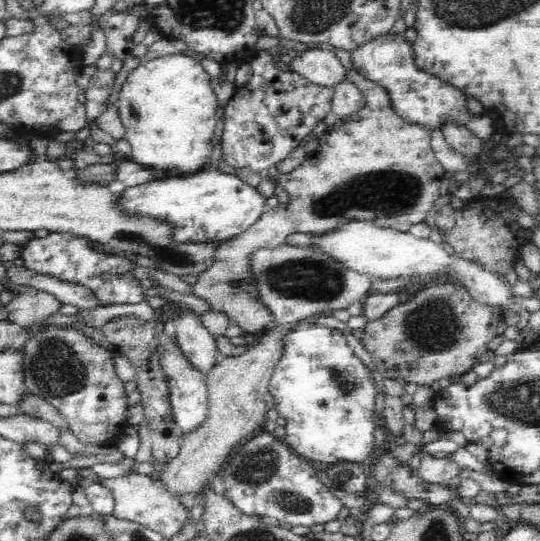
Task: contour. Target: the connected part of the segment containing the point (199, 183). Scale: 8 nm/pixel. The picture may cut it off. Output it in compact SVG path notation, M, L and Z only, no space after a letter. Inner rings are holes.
M207 169L191 177L169 177L163 181L149 181L125 191L123 207L131 213L147 213L165 221L179 223L179 241L207 241L207 239L233 239L245 233L263 219L267 197L257 187L247 185L237 175Z

